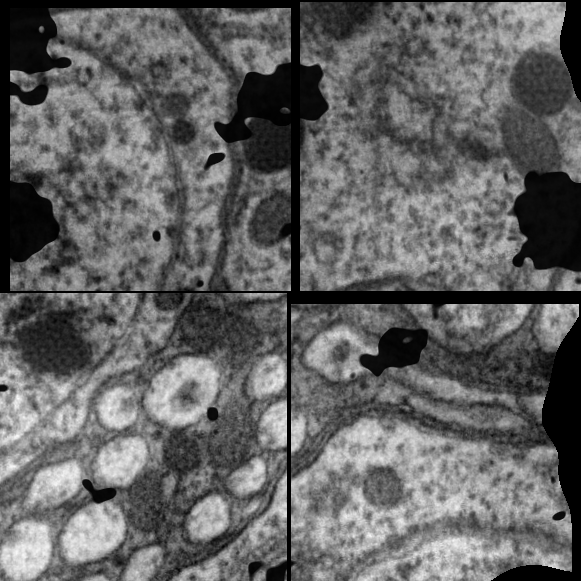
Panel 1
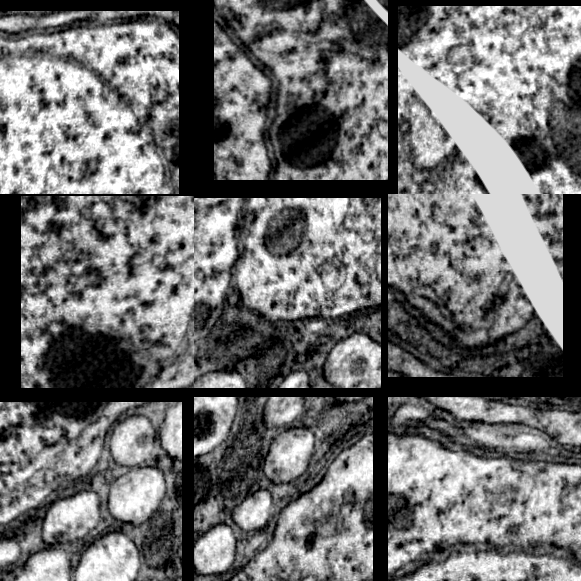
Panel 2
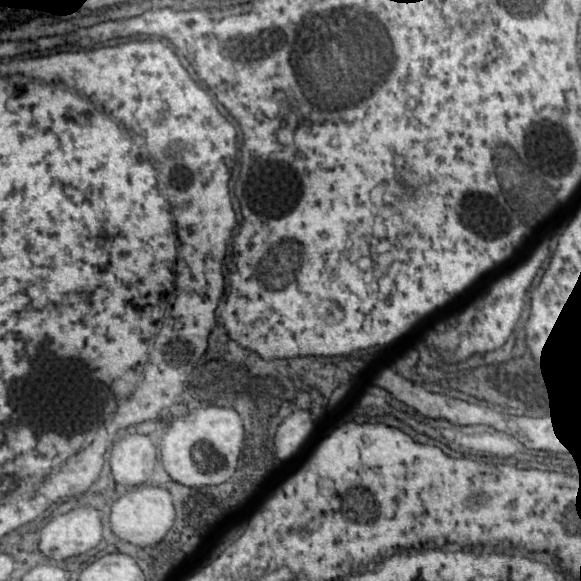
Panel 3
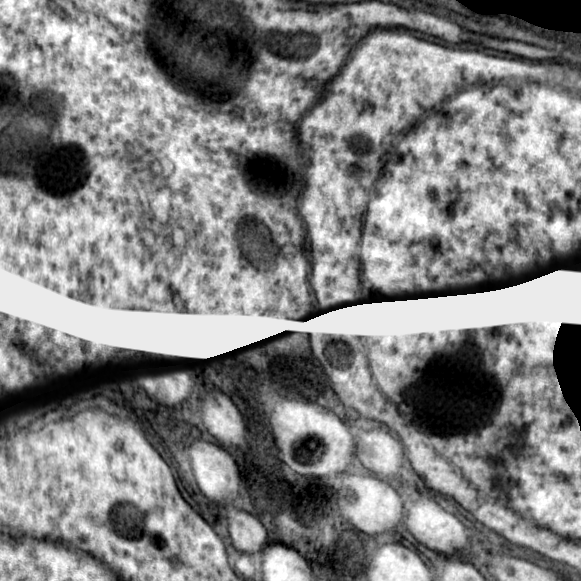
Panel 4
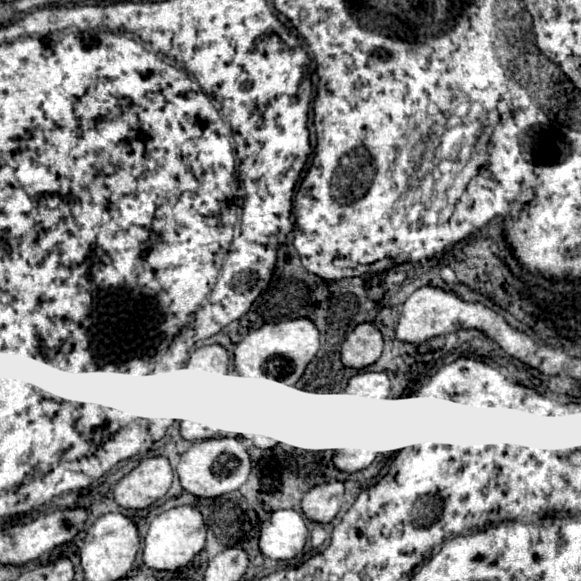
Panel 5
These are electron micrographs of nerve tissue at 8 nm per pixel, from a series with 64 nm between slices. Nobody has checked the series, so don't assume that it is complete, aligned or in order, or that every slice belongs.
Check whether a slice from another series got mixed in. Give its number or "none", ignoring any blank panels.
none

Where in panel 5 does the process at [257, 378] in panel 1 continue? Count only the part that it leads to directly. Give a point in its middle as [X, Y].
[366, 343]

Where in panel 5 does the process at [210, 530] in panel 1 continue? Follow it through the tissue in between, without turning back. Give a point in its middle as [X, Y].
[283, 535]

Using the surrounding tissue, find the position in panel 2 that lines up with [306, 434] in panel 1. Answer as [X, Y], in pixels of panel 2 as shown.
[310, 458]

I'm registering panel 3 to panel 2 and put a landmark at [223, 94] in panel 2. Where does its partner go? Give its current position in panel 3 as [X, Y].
[185, 142]

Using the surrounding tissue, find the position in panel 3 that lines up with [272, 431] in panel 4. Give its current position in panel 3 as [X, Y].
[249, 438]

